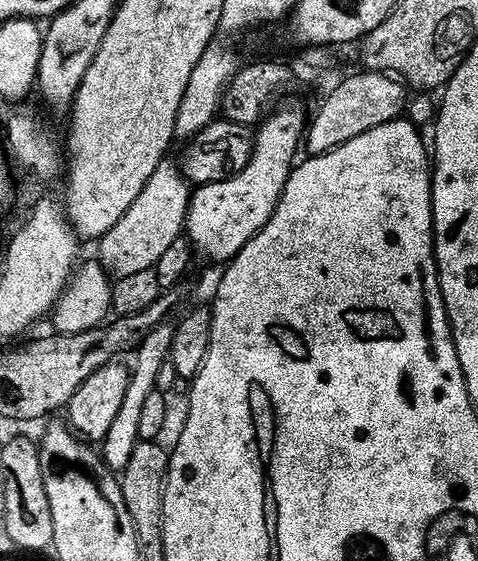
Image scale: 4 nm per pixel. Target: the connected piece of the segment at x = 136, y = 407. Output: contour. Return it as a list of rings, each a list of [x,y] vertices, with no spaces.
[[[165,322],[154,326],[146,334],[146,338],[142,338],[142,342],[135,348],[134,355],[131,357],[133,360],[130,360],[126,395],[122,397],[122,406],[118,406],[118,414],[114,418],[114,422],[110,422],[110,430],[106,430],[102,441],[104,466],[115,474],[123,473],[126,462],[130,462],[130,454],[134,450],[136,441],[140,439],[138,422],[140,420],[142,405],[144,399],[150,393],[157,391],[156,379],[158,378],[158,370],[162,370],[162,362],[168,360],[170,342],[173,338],[174,327],[171,323]]]

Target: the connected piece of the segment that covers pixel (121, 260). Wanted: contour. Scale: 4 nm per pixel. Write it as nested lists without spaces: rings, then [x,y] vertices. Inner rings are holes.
[[[168,158],[161,160],[160,165],[154,170],[154,174],[150,174],[150,178],[146,178],[146,186],[142,186],[138,198],[134,198],[134,202],[130,202],[126,214],[122,214],[122,218],[118,218],[118,222],[114,222],[114,226],[110,226],[110,230],[106,230],[106,234],[99,237],[98,259],[109,277],[119,278],[126,274],[134,274],[138,270],[155,268],[158,258],[162,258],[163,252],[170,247],[170,242],[181,239],[184,232],[184,218],[188,213],[190,184],[185,180],[183,171],[177,165],[175,168],[170,160]]]

